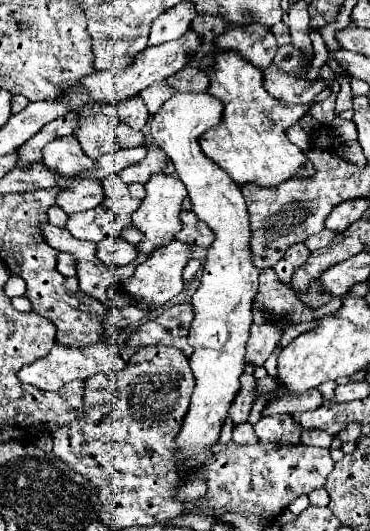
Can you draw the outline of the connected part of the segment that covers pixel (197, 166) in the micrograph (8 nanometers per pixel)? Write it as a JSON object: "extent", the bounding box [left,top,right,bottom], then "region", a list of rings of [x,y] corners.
{"extent":[152,93,258,475],"region":[[[174,93],[162,107],[160,111],[152,117],[152,137],[158,143],[158,147],[170,157],[180,181],[188,187],[188,197],[192,201],[192,211],[202,219],[216,235],[212,247],[208,249],[204,273],[200,279],[198,291],[192,295],[192,305],[196,311],[196,317],[190,327],[188,343],[194,347],[194,353],[190,357],[190,367],[196,377],[196,387],[192,393],[192,403],[190,409],[184,417],[182,429],[176,437],[176,445],[180,447],[176,453],[176,465],[180,473],[192,475],[194,467],[204,463],[212,455],[212,447],[220,437],[220,427],[224,419],[228,417],[228,407],[232,405],[236,391],[240,391],[240,375],[244,371],[244,355],[246,355],[246,341],[250,335],[250,325],[252,325],[252,301],[258,291],[258,269],[252,265],[252,251],[250,251],[250,219],[246,211],[244,197],[240,193],[240,187],[228,177],[226,171],[216,167],[202,151],[198,137],[208,131],[210,127],[218,125],[222,121],[222,103],[208,95],[208,93]]]}

